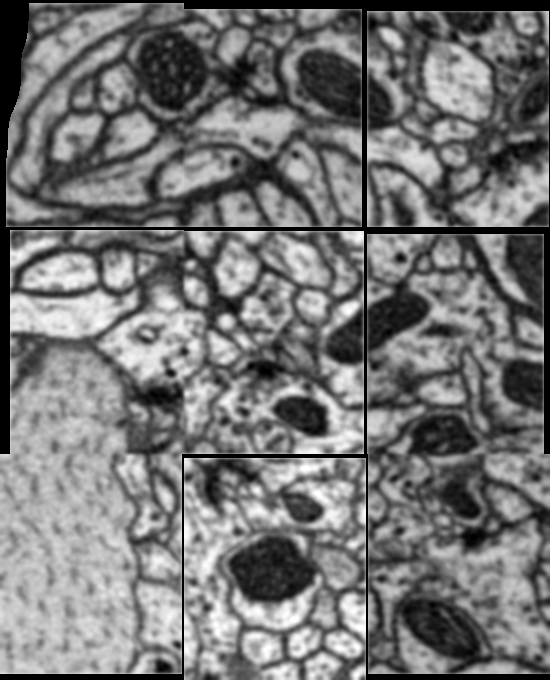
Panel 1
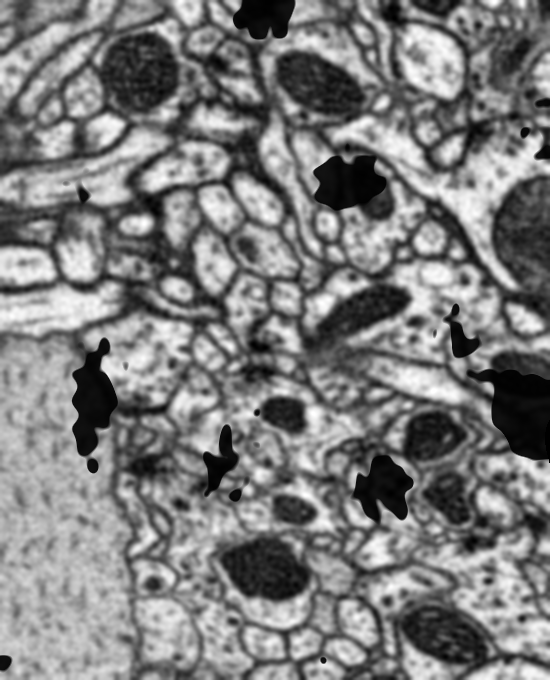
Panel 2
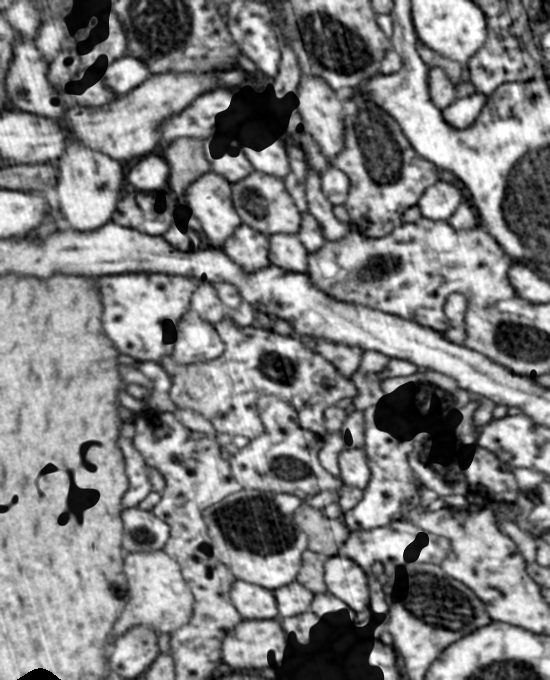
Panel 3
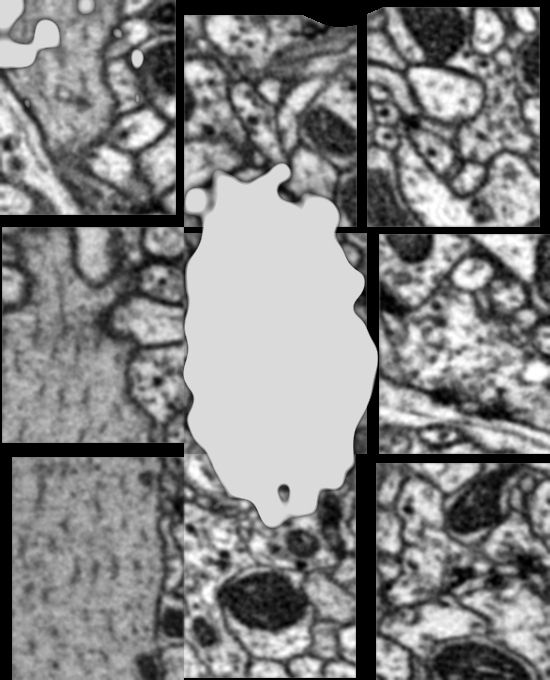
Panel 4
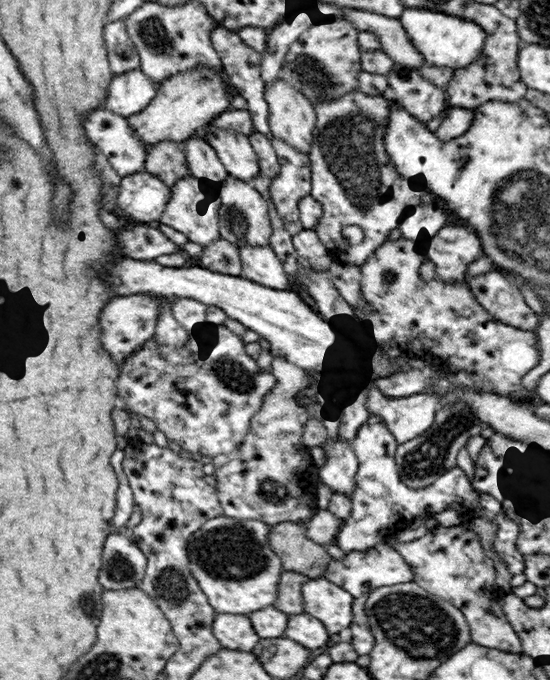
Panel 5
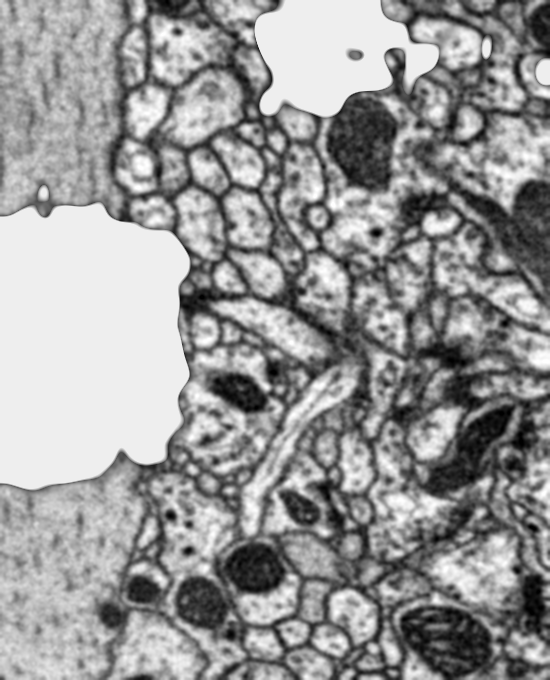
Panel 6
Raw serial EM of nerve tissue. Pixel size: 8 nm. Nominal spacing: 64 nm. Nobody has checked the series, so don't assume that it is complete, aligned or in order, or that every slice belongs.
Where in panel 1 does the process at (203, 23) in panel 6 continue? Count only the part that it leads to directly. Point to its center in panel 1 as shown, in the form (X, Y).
(183, 70)

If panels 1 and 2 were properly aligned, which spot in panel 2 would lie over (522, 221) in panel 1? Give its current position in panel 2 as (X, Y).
(502, 203)

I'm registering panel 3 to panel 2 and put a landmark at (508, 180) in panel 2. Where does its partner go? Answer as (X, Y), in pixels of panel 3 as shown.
(517, 148)

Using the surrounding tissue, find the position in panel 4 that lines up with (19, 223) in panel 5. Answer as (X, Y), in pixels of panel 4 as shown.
(53, 270)

